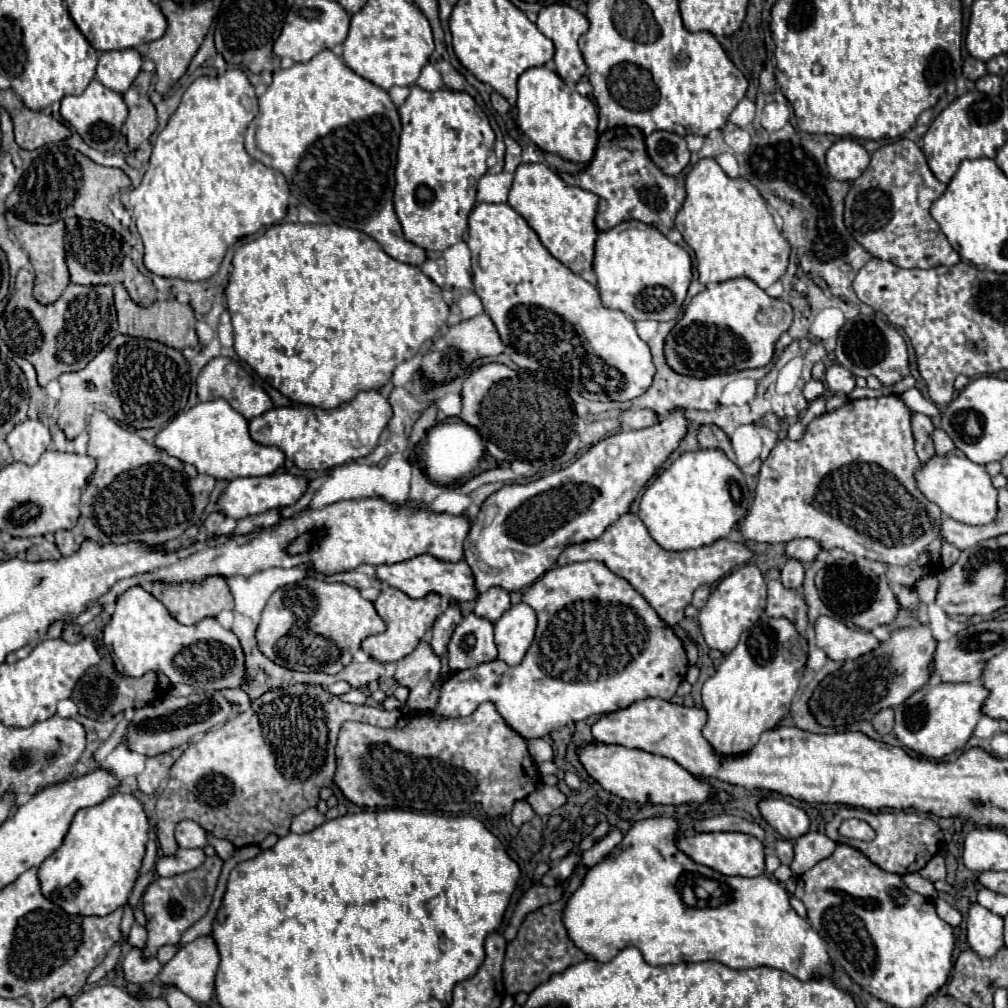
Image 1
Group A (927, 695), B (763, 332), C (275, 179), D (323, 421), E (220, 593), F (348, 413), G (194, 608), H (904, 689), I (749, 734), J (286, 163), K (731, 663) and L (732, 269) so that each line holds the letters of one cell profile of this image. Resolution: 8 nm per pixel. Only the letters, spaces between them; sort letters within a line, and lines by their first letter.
A
B
C
D F
E G
H
I K
J
L

